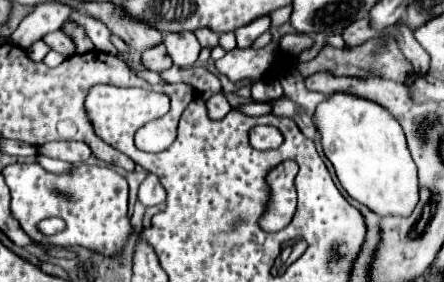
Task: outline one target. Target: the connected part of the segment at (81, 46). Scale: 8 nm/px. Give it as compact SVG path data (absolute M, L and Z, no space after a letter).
M61 27L61 31L65 35L71 37L73 45L75 45L75 53L81 55L81 53L87 53L93 49L93 43L91 39L87 39L87 35L83 35L83 31L79 31L79 27Z

